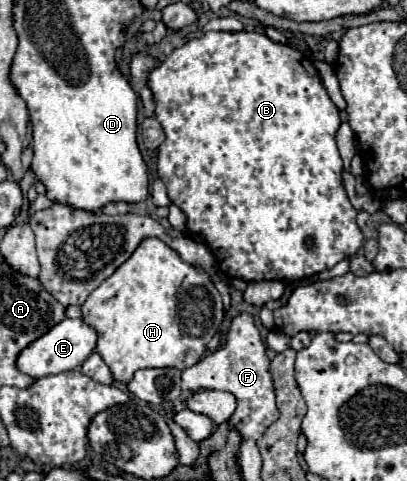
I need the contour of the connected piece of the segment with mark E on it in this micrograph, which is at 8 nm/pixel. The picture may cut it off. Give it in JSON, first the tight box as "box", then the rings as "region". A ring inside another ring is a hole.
{"box":[16,319,96,379],"region":[[[62,319],[48,333],[44,333],[44,337],[38,337],[36,341],[32,341],[32,345],[20,351],[20,357],[16,357],[16,367],[34,379],[76,369],[94,351],[96,339],[96,331],[88,327],[82,319]]]}

